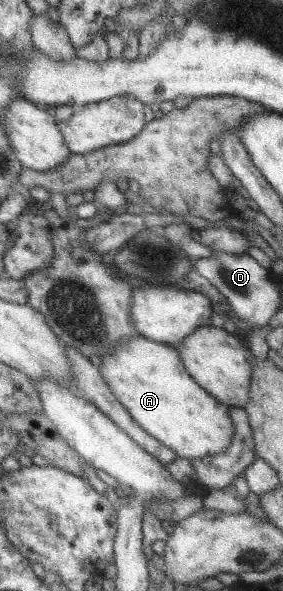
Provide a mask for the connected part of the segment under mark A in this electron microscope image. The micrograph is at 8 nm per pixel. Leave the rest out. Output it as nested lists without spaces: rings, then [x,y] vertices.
[[[140,335],[131,339],[119,341],[113,351],[101,357],[99,374],[103,377],[105,384],[115,400],[128,410],[129,416],[147,433],[171,449],[176,457],[187,461],[205,459],[213,454],[223,452],[232,440],[234,426],[231,422],[228,407],[212,398],[201,386],[187,374],[175,347],[163,345],[159,342],[149,341]]]

